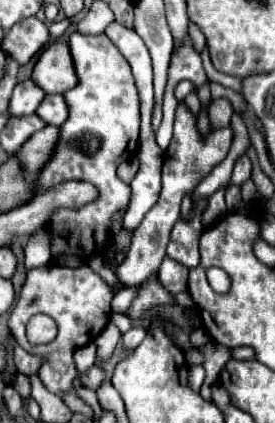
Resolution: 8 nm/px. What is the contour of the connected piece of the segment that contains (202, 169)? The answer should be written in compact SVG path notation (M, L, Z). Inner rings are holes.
M188 107L176 109L176 123L174 123L174 137L164 153L164 167L162 167L162 191L158 203L146 213L142 223L132 235L130 249L124 263L117 269L116 275L119 280L128 287L139 285L144 282L150 273L156 273L164 255L166 245L170 237L170 225L178 221L180 217L180 203L186 195L192 195L196 185L210 175L210 171L226 157L232 143L232 127L222 127L208 131L202 135L198 131L198 119Z

